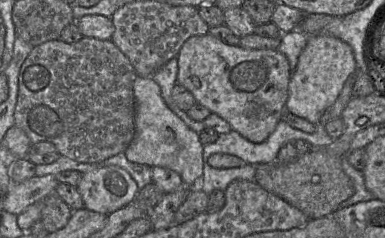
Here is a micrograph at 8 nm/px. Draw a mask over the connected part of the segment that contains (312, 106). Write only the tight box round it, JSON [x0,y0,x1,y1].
[286,34,355,125]

